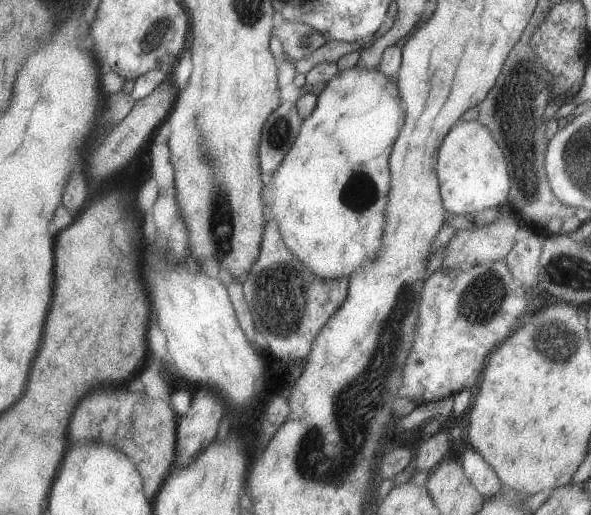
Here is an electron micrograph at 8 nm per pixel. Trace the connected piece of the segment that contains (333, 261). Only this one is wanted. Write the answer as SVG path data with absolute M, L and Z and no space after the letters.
M353 67L338 71L331 80L326 82L325 88L317 94L313 112L301 123L293 146L287 151L279 168L275 171L275 176L273 176L273 194L275 194L275 198L273 199L272 218L277 221L281 236L283 236L284 243L289 247L289 250L305 264L306 269L314 272L317 276L324 279L335 278L335 280L345 277L348 280L353 272L361 268L366 260L372 259L381 248L382 232L386 223L385 207L388 203L388 192L391 188L389 159L393 143L401 134L405 120L404 116L404 104L396 80L383 74L379 68Z

